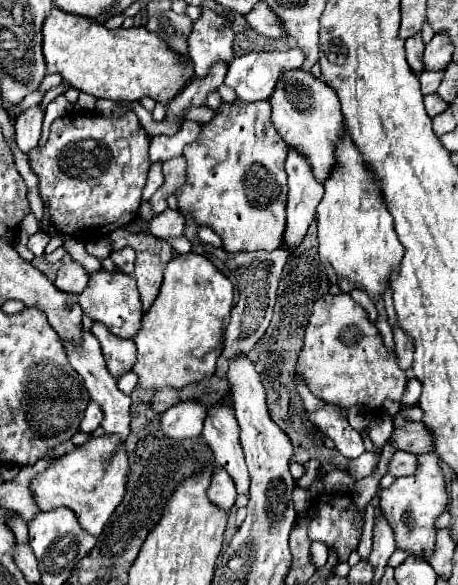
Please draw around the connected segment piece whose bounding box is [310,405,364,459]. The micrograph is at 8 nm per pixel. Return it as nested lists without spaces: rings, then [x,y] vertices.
[[[326,405],[324,409],[318,409],[314,413],[310,413],[310,421],[320,427],[326,437],[330,437],[336,445],[336,449],[348,457],[348,459],[356,459],[364,453],[364,443],[362,437],[356,429],[350,427],[350,423],[346,421],[346,417],[342,417],[338,413],[338,407],[334,405]]]

